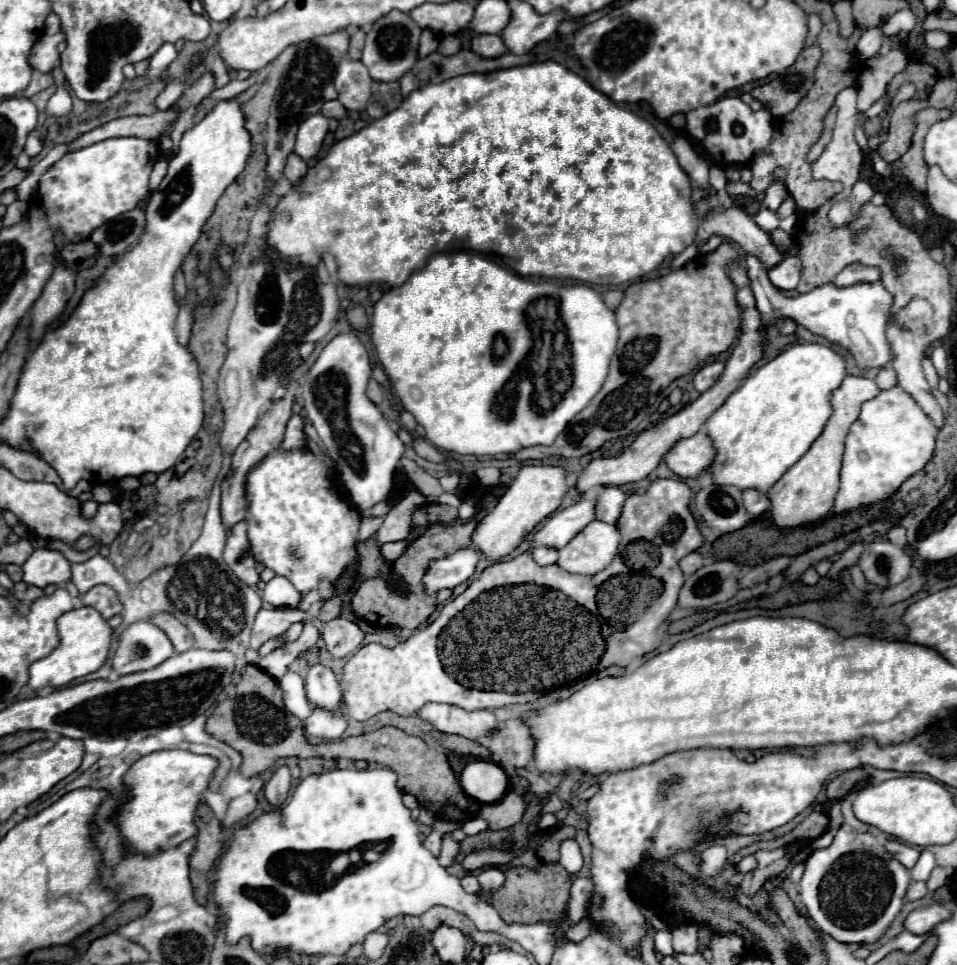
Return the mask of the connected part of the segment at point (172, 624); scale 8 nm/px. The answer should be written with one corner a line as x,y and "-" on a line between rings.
158,614
158,616
152,618
152,622
168,634
168,638
172,640
176,652
184,652
184,650
192,648
194,640
192,640
190,630
180,620
176,620
174,616
170,616
170,614

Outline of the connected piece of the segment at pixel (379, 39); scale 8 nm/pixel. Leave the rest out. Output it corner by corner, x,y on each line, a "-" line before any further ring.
392,10
390,14
378,18
370,30
366,32
366,44
362,50
362,64
368,68
372,80
378,82
396,82
406,72
414,68
418,62
418,42
420,42
422,28
412,20
408,12

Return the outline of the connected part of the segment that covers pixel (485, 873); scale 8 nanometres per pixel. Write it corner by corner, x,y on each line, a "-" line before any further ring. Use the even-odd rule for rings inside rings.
486,868
478,874
478,882
482,886
482,892
492,892
492,890
502,886
504,872
500,868

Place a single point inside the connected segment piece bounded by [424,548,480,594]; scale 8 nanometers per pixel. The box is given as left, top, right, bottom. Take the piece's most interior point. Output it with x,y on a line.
448,573

